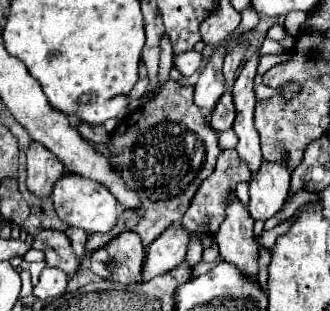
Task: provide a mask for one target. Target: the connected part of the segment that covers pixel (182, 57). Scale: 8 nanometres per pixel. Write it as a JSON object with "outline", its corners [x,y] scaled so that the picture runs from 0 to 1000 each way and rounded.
{"outline":[[[588,161],[524,183],[524,206],[555,244],[582,241],[609,209],[612,177]]]}

